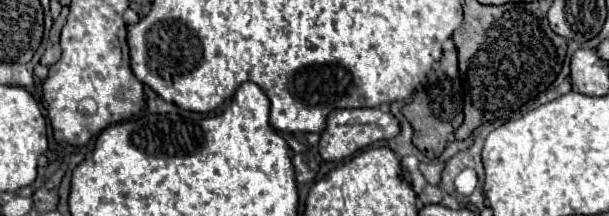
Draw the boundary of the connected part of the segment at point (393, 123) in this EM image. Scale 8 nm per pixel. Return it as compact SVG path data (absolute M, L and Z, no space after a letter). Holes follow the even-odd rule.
M376 107L376 109L334 109L328 115L328 123L322 133L318 151L324 161L342 161L342 159L354 155L356 151L360 151L376 141L392 139L398 133L400 133L400 121L390 111L384 111L380 107ZM362 119L370 119L370 123L362 123Z

